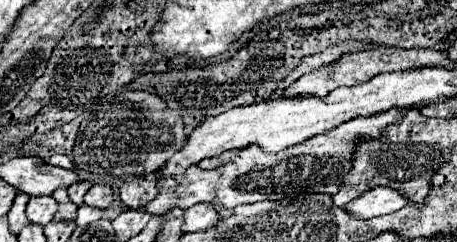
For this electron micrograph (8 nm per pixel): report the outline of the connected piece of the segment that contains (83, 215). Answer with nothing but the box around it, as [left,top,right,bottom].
[76,206,102,226]

